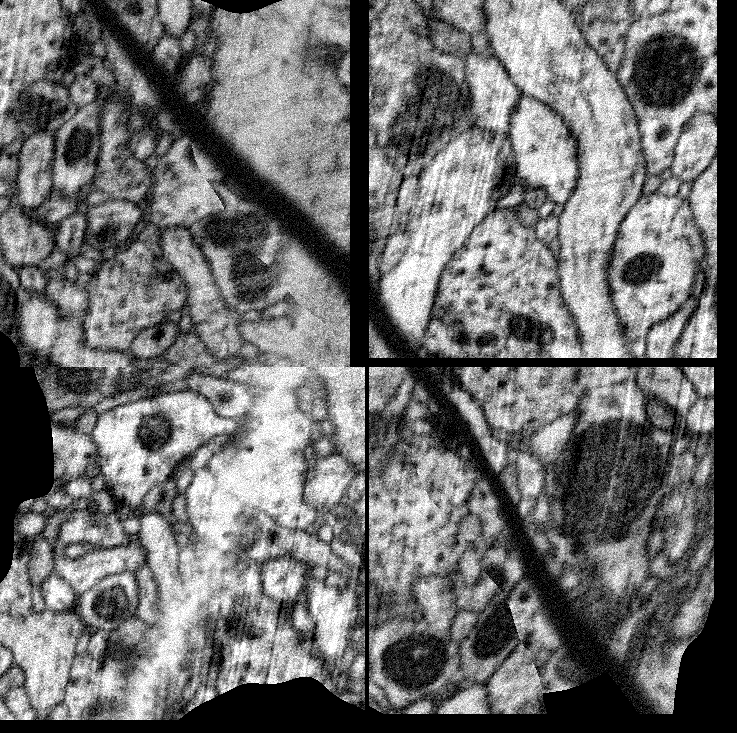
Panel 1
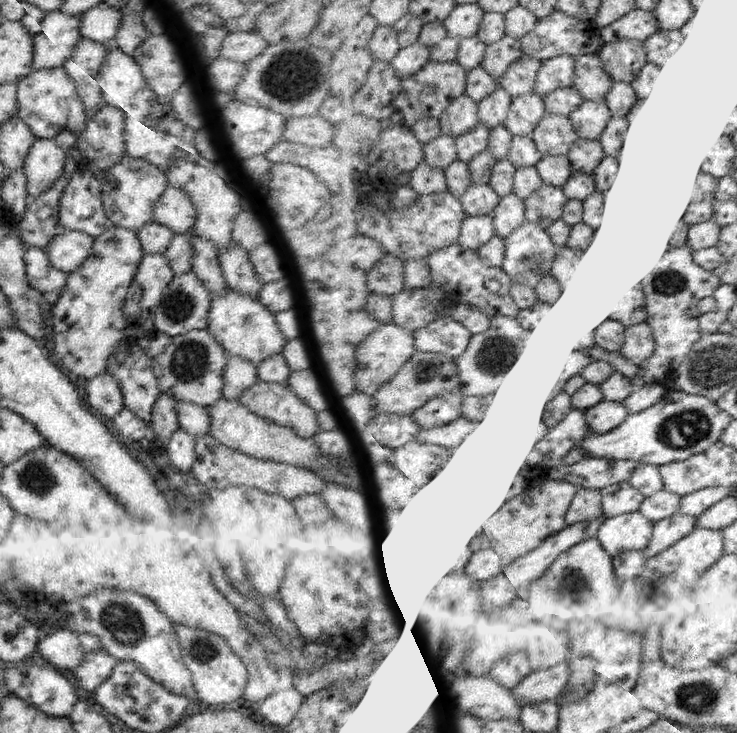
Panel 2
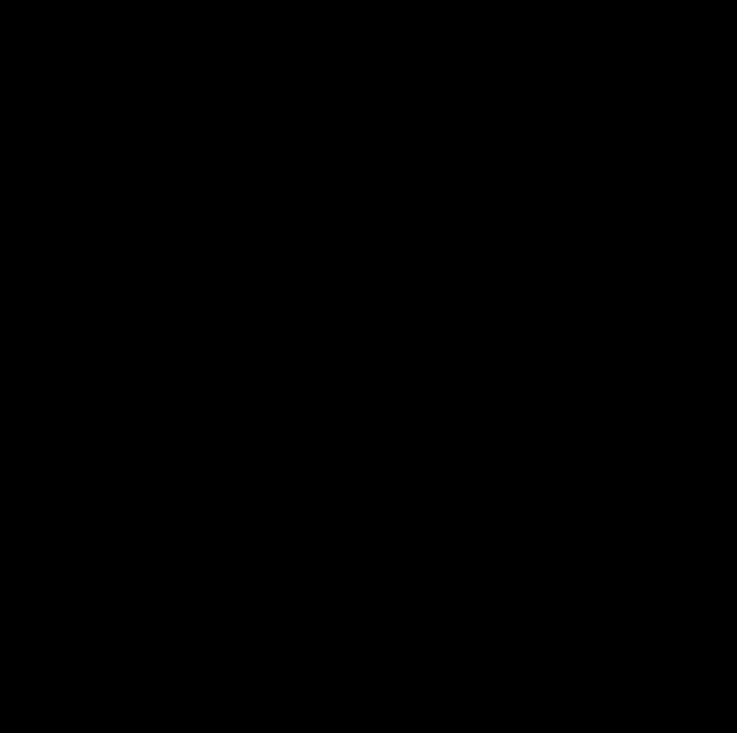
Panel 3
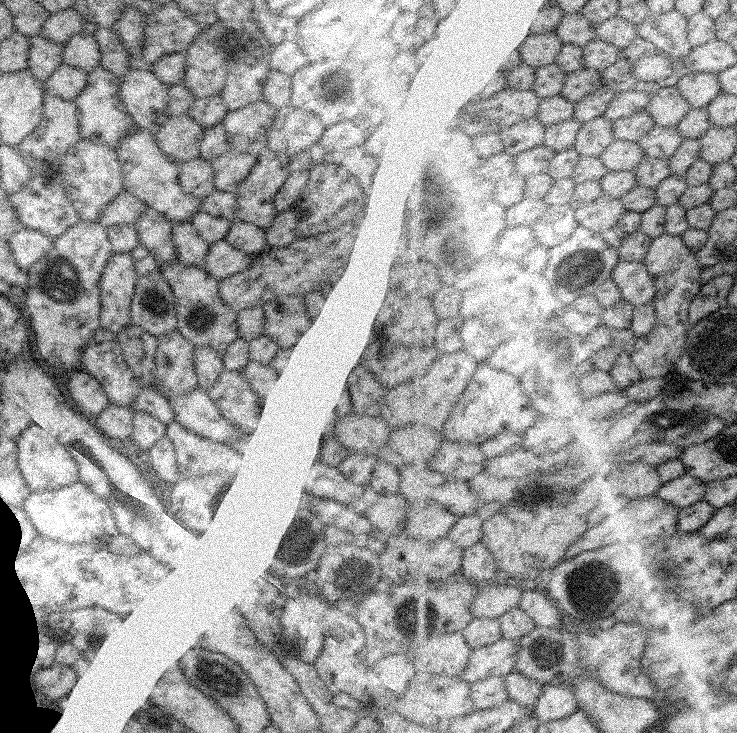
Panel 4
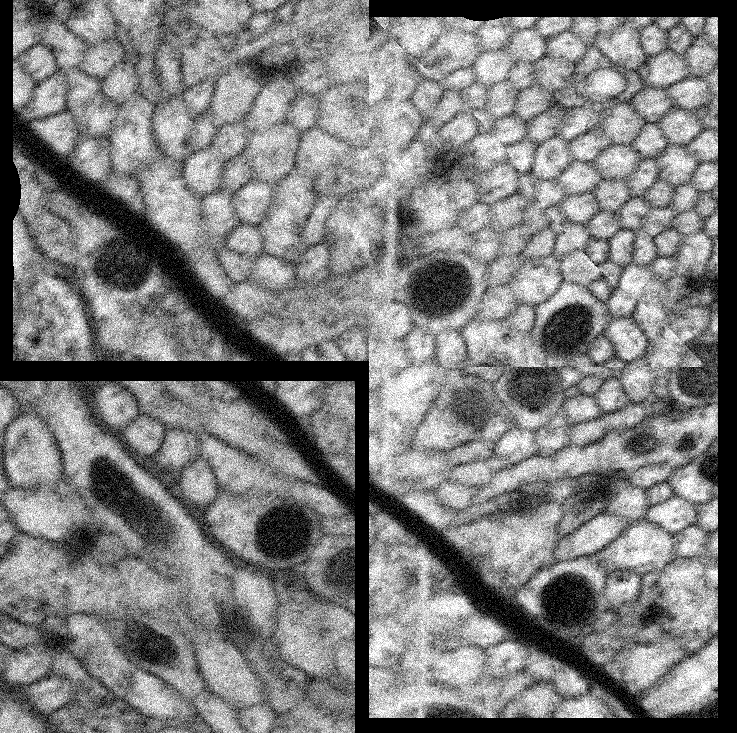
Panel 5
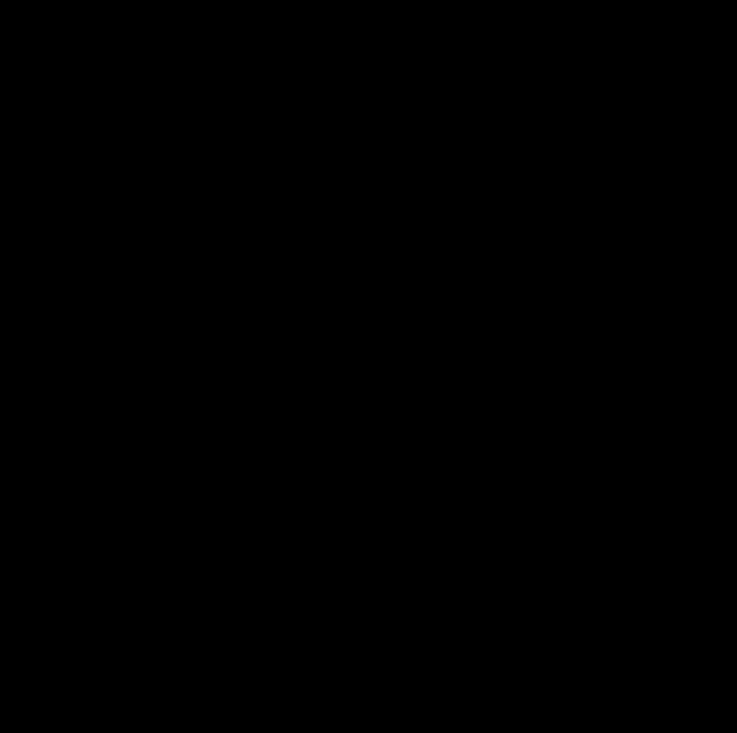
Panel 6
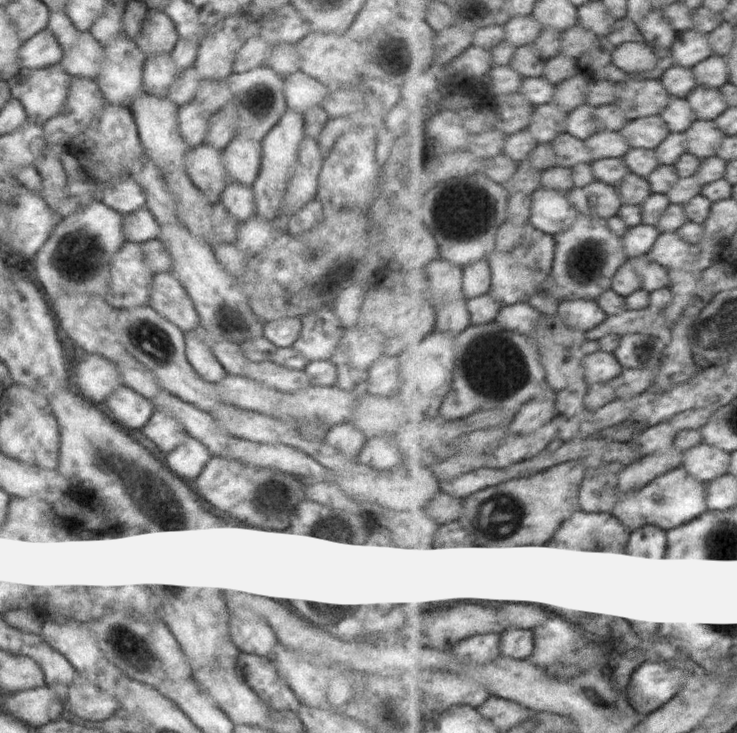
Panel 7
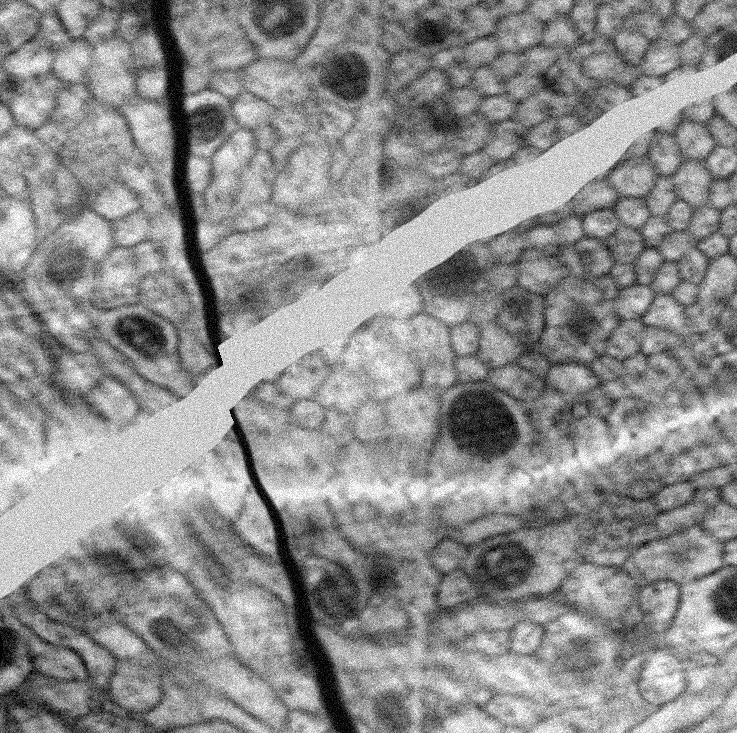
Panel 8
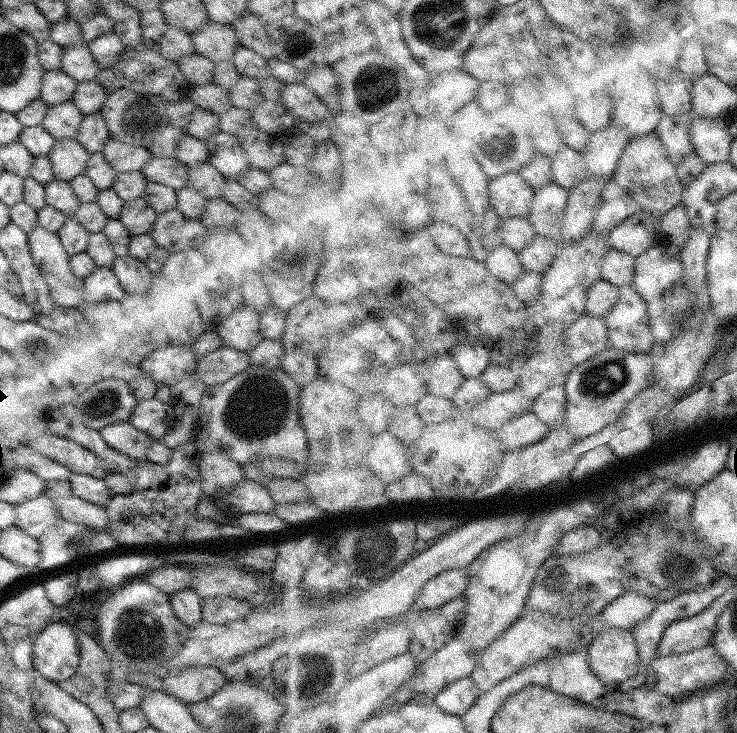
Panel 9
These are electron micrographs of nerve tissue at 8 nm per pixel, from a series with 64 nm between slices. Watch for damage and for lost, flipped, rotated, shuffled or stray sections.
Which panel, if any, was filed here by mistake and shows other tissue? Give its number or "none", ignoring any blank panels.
1

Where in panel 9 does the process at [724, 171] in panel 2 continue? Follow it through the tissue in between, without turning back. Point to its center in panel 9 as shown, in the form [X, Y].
[66, 159]

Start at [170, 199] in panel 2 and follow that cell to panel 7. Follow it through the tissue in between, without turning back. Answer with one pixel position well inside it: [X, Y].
[123, 195]

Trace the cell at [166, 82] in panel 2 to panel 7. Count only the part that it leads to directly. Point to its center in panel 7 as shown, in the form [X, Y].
[159, 73]

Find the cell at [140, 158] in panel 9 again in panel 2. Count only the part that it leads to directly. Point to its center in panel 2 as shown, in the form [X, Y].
[591, 120]

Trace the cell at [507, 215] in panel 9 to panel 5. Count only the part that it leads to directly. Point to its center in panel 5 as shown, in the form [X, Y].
[253, 200]

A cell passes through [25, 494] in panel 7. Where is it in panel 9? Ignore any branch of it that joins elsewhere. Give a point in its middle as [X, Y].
[711, 458]

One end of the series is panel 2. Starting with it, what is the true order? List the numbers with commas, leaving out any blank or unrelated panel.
2, 4, 5, 7, 8, 9

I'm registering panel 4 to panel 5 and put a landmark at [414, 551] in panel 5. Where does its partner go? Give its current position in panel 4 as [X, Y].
[414, 589]

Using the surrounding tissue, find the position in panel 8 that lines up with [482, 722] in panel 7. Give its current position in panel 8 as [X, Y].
[486, 720]

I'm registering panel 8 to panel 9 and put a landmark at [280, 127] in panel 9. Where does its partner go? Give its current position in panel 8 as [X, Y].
[447, 114]

